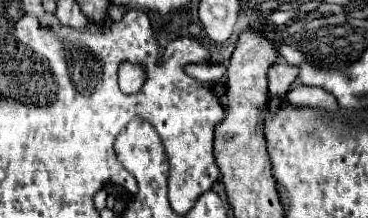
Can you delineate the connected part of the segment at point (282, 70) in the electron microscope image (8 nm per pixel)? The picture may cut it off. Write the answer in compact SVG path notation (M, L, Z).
M282 59L276 61L276 65L270 67L268 71L268 89L272 97L284 97L290 89L290 85L298 79L298 67L294 65L284 65Z

